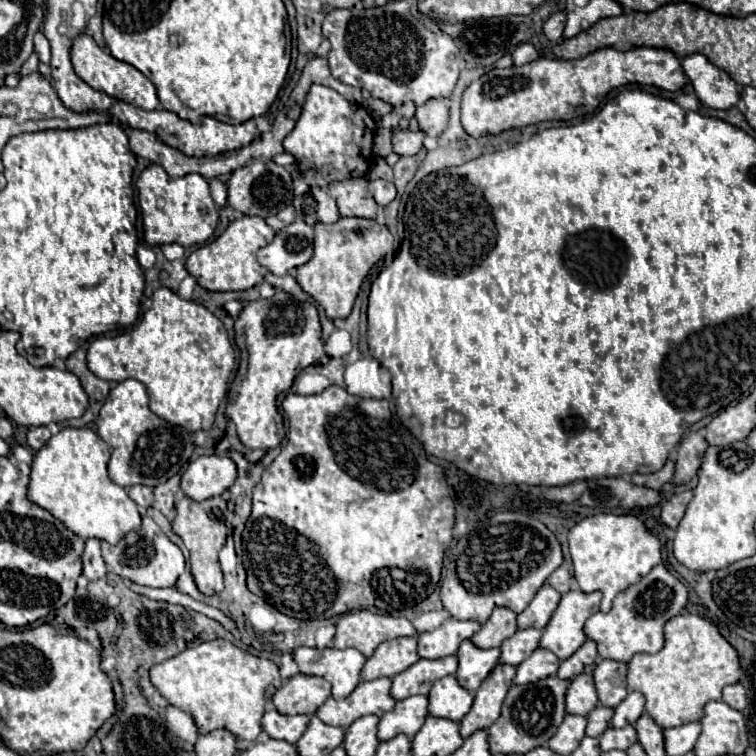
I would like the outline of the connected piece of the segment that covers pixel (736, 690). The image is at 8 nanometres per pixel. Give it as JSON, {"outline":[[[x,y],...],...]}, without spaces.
{"outline":[[[740,683],[728,685],[728,687],[724,687],[724,691],[722,691],[722,701],[728,703],[730,707],[734,707],[736,711],[742,711],[742,709],[748,705],[746,689],[744,689]]]}

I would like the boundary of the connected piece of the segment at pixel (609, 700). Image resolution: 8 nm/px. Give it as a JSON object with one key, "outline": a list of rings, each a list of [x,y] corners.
{"outline":[[[602,659],[594,669],[594,687],[598,693],[598,701],[604,707],[616,707],[628,695],[626,689],[626,663]]]}

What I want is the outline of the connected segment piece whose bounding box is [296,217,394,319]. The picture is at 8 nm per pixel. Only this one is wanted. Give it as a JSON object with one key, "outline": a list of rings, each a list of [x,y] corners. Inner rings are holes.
{"outline":[[[340,217],[332,225],[316,223],[314,255],[306,265],[296,269],[296,281],[326,311],[328,319],[346,319],[370,267],[392,251],[392,243],[392,233],[374,219]]]}

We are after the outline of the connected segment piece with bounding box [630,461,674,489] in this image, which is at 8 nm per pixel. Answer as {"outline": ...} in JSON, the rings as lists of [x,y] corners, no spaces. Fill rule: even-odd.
{"outline":[[[666,461],[666,465],[660,471],[650,473],[650,475],[630,475],[630,481],[648,489],[660,489],[664,483],[672,479],[672,475],[674,475],[674,463]]]}

